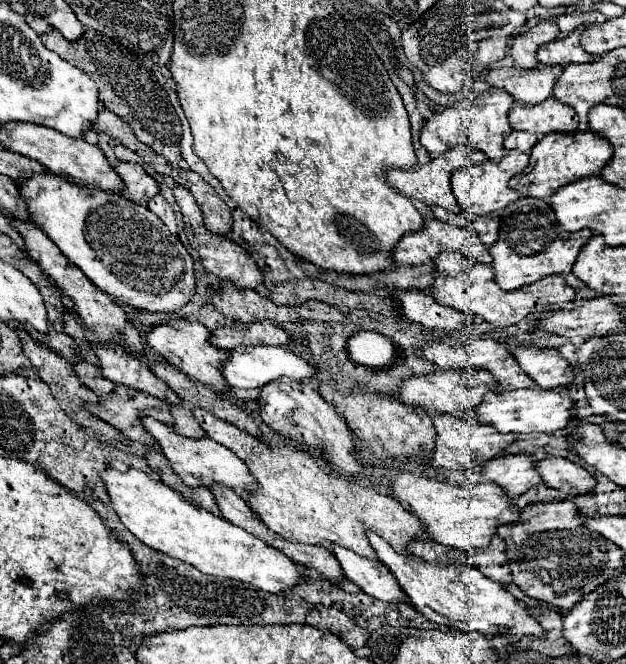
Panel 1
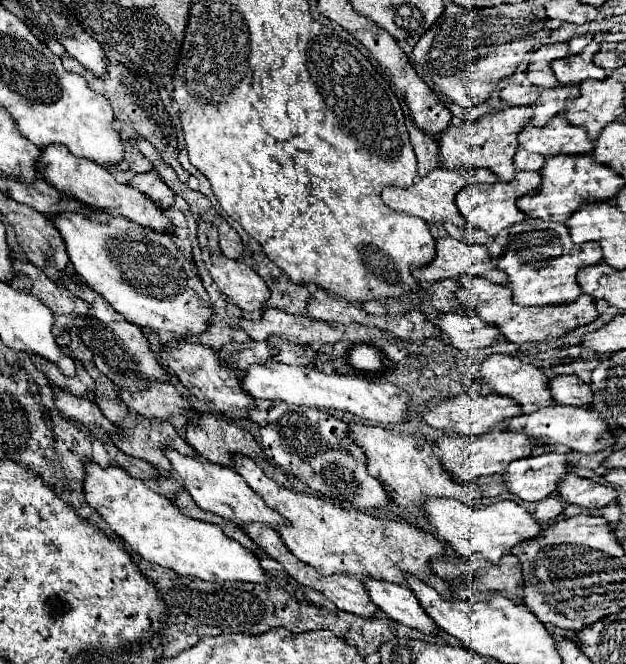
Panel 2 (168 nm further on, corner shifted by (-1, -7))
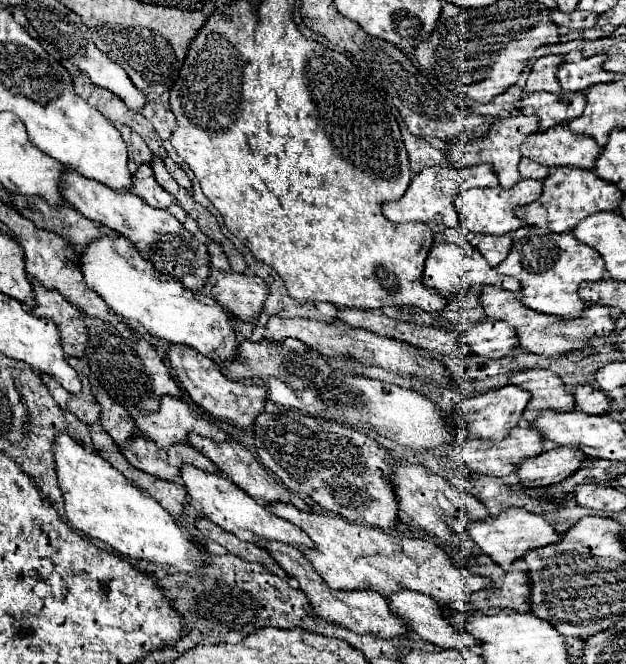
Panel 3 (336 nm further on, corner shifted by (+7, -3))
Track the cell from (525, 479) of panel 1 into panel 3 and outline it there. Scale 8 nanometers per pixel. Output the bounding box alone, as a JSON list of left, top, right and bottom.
[516,446,586,488]

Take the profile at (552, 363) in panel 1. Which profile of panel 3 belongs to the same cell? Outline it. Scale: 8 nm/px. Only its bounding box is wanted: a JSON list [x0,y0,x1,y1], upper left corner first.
[574,384,610,414]

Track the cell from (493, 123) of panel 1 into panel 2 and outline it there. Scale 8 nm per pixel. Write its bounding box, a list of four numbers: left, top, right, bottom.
[436,106,532,182]

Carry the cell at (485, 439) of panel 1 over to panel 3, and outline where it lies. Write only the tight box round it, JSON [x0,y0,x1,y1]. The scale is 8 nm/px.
[450,428,544,476]

